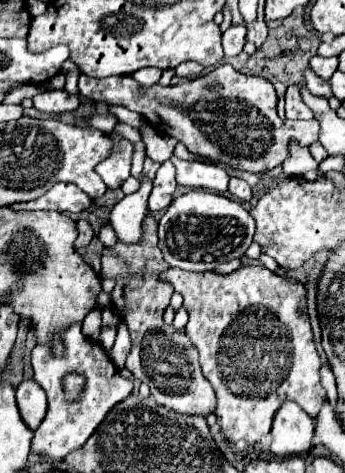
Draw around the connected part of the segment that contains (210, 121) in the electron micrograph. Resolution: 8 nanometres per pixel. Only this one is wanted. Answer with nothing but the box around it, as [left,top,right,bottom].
[79,64,319,174]

